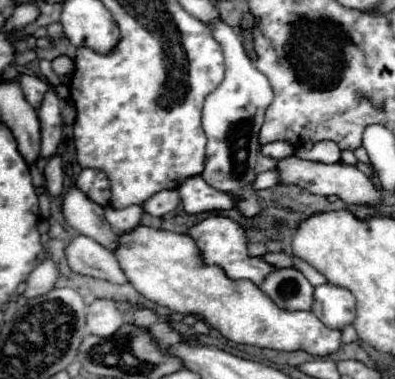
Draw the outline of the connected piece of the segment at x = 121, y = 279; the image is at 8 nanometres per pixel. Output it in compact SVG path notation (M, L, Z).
M84 235L74 237L66 253L68 253L68 265L76 273L104 279L110 283L128 283L124 271L114 259L114 253L108 247L92 241L90 237Z

